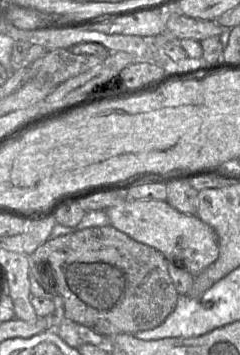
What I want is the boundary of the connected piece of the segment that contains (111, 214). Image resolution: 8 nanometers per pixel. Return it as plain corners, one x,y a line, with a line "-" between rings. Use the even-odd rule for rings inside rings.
125,201
107,209
109,223
131,239
146,244
160,253
174,267
182,266
193,277
213,264
219,256
219,245
214,229
197,215
184,214
166,201

